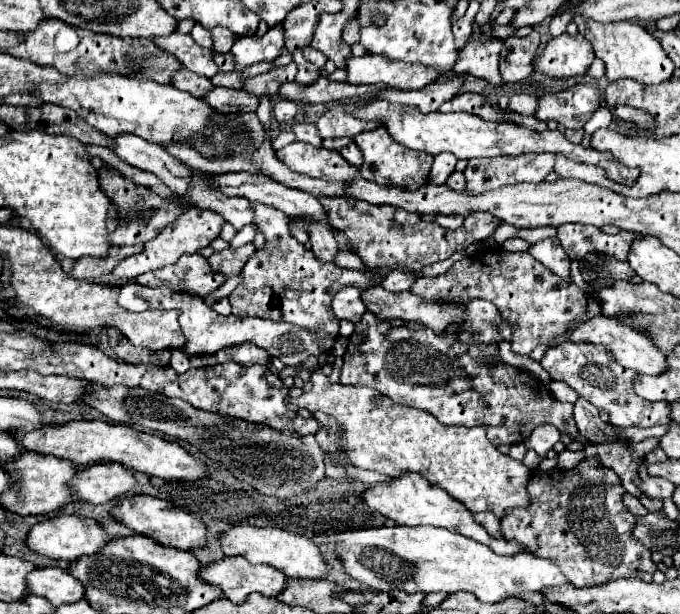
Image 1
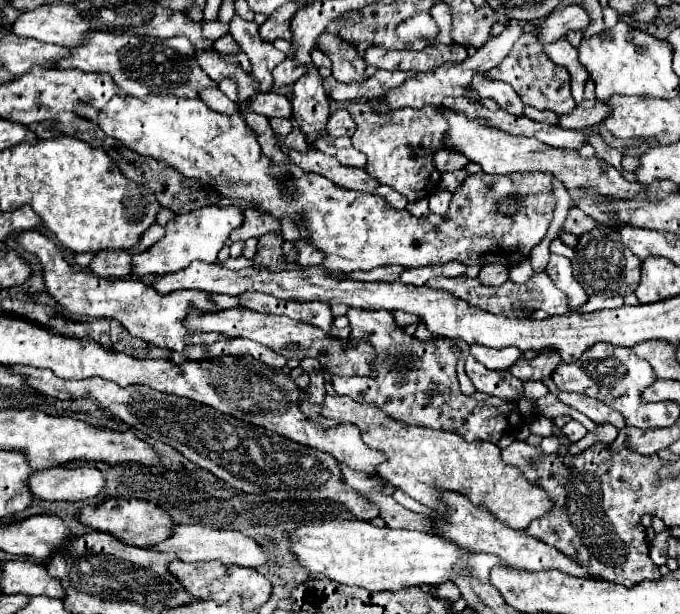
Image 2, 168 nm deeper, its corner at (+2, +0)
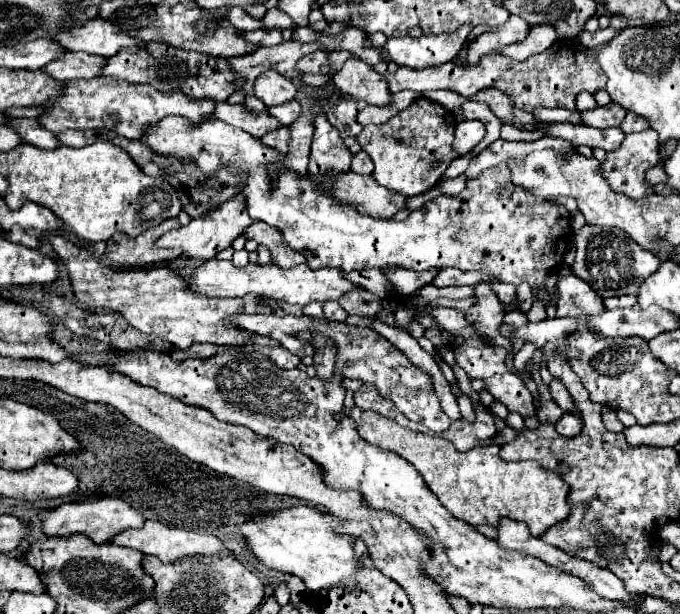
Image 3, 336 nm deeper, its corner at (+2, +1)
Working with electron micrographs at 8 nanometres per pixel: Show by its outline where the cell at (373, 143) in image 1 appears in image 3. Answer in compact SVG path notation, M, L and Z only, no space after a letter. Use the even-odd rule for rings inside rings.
M420 97L410 107L396 113L388 123L366 125L356 139L374 161L374 179L396 193L412 197L432 189L442 179L448 165L458 157L452 149L454 129L456 119L448 109Z

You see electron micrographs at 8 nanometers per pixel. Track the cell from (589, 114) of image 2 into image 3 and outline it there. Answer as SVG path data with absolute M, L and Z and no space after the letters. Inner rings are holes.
M610 103L606 107L596 107L596 109L590 109L590 111L582 111L582 121L590 127L598 127L598 129L606 129L606 127L618 127L624 119L626 111L616 105L616 103Z

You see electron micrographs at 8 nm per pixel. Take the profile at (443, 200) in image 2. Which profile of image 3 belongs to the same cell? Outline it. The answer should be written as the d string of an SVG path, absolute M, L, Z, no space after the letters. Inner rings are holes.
M464 173L458 175L456 179L448 179L448 181L442 183L444 195L458 195L460 189L464 189L464 185L466 185L466 175L464 175Z

